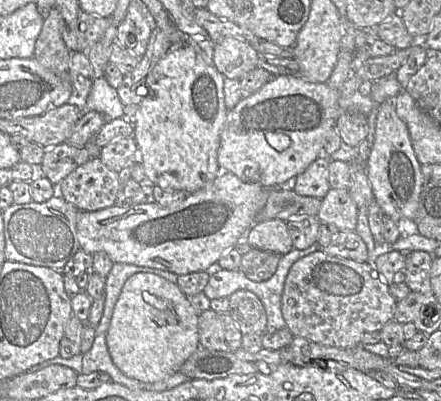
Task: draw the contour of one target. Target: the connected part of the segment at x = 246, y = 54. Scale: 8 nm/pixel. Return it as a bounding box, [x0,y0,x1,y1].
[213,38,259,80]

